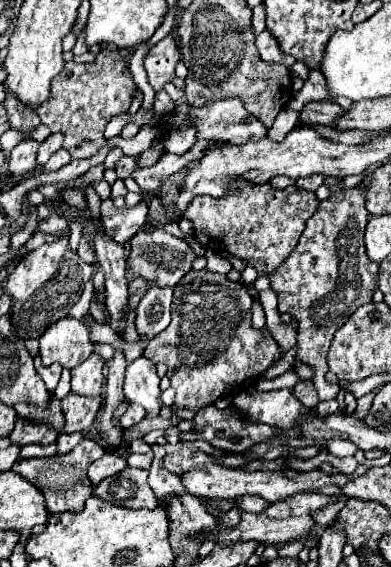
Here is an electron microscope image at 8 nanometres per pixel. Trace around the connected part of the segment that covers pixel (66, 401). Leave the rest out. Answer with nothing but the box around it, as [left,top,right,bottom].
[62,393,102,433]

